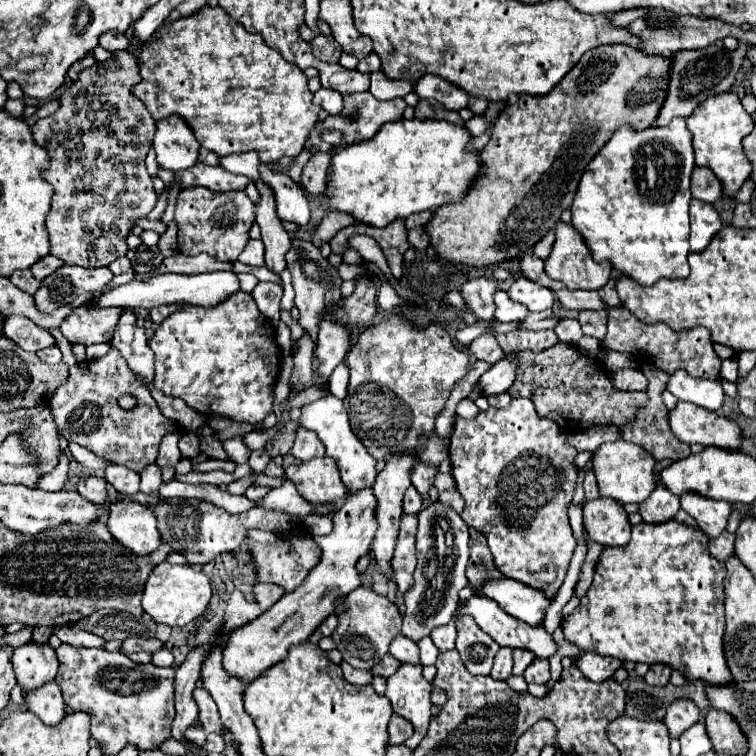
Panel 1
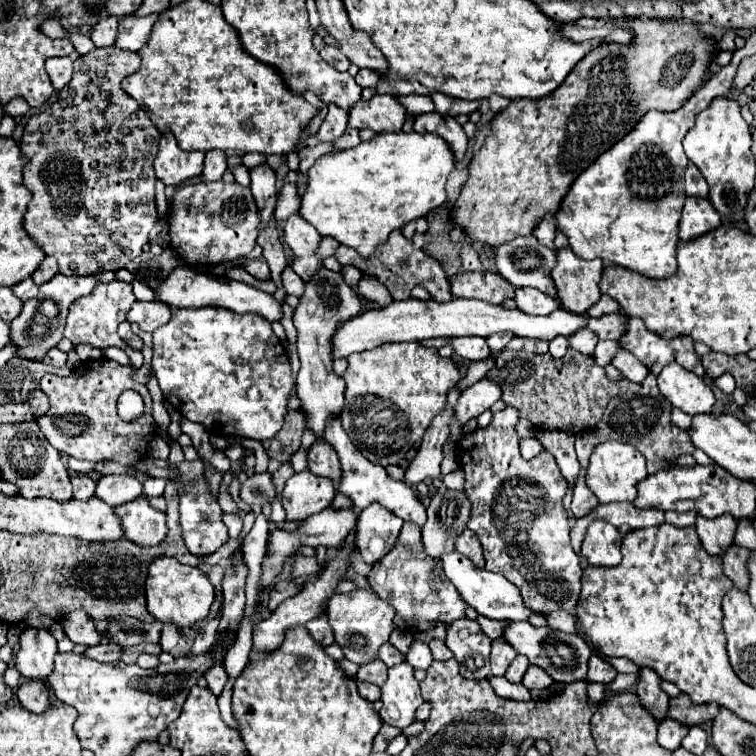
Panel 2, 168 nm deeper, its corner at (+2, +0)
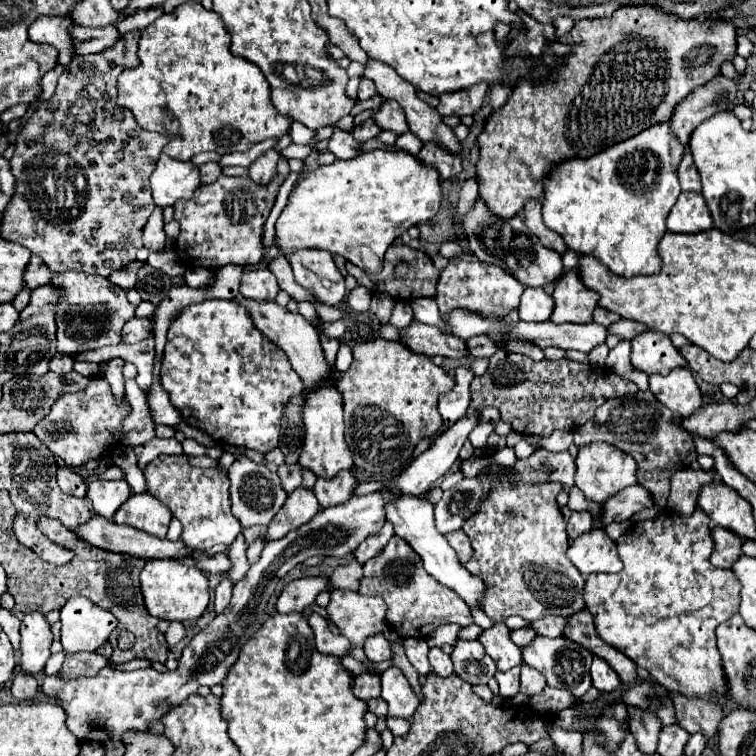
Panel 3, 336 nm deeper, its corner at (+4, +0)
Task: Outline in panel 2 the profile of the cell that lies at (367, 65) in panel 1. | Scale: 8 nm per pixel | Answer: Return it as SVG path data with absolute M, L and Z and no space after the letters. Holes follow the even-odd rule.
M360 69L360 73L356 75L356 83L360 87L376 87L378 83L378 75L374 75L374 71L366 71L366 69Z

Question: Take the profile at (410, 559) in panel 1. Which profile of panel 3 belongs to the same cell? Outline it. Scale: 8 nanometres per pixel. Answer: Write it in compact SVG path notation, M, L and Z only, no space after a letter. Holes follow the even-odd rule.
M398 535L390 539L382 553L364 563L364 577L360 579L358 593L380 595L386 601L386 621L400 637L426 637L444 623L458 623L462 627L474 623L470 607L454 591L428 575L416 551L412 551L412 547Z

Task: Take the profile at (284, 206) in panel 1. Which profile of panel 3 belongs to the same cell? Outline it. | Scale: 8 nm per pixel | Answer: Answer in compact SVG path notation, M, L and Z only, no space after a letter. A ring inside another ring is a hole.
M294 251L288 261L294 269L296 283L300 283L306 291L312 291L312 295L316 295L326 305L342 303L346 297L344 277L328 251Z

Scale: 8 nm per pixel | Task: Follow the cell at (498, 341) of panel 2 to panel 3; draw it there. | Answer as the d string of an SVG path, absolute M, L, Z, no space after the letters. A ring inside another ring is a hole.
M488 335L472 337L466 341L466 345L468 345L468 351L472 357L490 357L498 349L498 345Z

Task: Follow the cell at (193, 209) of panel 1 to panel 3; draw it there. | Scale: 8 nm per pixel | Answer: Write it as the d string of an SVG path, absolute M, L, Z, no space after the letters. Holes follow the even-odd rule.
M276 175L268 185L258 185L250 177L220 177L216 183L202 185L196 189L190 201L176 203L174 219L180 223L180 235L174 239L176 255L186 267L206 267L216 269L226 263L240 263L240 265L258 265L262 259L262 229L268 219L268 213L276 201L278 187L282 185L282 177Z

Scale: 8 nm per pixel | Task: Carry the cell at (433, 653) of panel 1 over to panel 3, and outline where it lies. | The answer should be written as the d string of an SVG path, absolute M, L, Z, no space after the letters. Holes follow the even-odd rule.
M404 639L404 649L406 649L406 657L414 665L414 669L422 675L428 675L430 673L428 643L424 639Z

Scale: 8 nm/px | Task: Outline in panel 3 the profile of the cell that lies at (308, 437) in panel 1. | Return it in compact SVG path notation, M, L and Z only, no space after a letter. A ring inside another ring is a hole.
M340 471L340 475L336 475L336 479L316 477L314 493L322 507L332 507L332 505L338 505L338 503L344 503L346 499L350 499L356 483L358 481L354 475L350 475L348 471Z

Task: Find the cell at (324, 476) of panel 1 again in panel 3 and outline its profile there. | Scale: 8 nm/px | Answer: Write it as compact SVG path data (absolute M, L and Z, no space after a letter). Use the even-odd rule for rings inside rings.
M298 487L292 491L284 503L284 507L276 513L272 523L266 529L266 539L282 539L288 531L308 523L320 511L320 503L312 489Z

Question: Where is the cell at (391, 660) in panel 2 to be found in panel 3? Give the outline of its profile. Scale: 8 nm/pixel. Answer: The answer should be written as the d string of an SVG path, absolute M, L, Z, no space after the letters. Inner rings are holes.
M374 635L364 643L364 653L370 661L388 661L390 659L390 643L384 635Z

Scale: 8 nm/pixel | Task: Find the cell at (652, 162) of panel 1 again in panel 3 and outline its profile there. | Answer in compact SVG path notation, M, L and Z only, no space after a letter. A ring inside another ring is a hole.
M670 121L656 123L650 131L642 131L632 139L618 143L588 159L568 159L550 171L544 185L542 213L544 223L556 231L564 243L578 255L592 255L600 259L612 273L632 277L632 275L654 275L662 267L658 257L658 243L666 235L666 217L674 207L678 195L682 193L676 167L680 165L686 147L672 135Z

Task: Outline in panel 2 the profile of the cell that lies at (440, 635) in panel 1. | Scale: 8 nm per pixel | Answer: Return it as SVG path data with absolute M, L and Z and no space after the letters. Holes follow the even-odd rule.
M434 639L434 641L430 641L428 645L430 645L430 649L432 649L434 661L448 661L448 659L452 659L452 653L450 653L450 649L446 647L444 641Z

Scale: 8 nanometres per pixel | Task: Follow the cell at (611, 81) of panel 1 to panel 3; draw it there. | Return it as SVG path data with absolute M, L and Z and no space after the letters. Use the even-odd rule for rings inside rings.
M622 7L620 11L616 11L612 17L608 19L584 19L576 21L574 29L560 37L560 41L564 43L572 43L576 45L576 49L560 63L560 67L556 67L556 71L552 73L554 79L548 79L548 81L540 81L538 85L536 83L530 83L530 81L520 81L510 99L506 101L506 105L496 111L494 115L488 117L486 121L486 127L484 131L478 135L478 145L480 145L480 161L476 163L476 177L478 177L478 193L480 197L484 199L488 211L492 211L492 215L496 217L502 217L502 219L510 219L512 215L518 215L522 209L524 209L524 203L528 199L542 199L544 197L544 183L548 179L548 173L558 165L558 163L564 163L568 159L574 159L574 157L580 157L580 159L586 159L586 157L592 157L604 149L608 149L610 145L614 143L620 143L624 139L630 139L634 135L638 135L640 131L648 129L650 125L658 123L658 121L664 121L664 119L670 119L676 103L680 103L680 99L684 99L684 95L688 95L688 91L694 91L696 87L708 83L710 79L714 79L718 73L720 73L720 63L726 61L726 59L732 59L734 53L736 53L736 29L730 21L720 21L720 19L678 19L674 15L666 15L654 7Z

